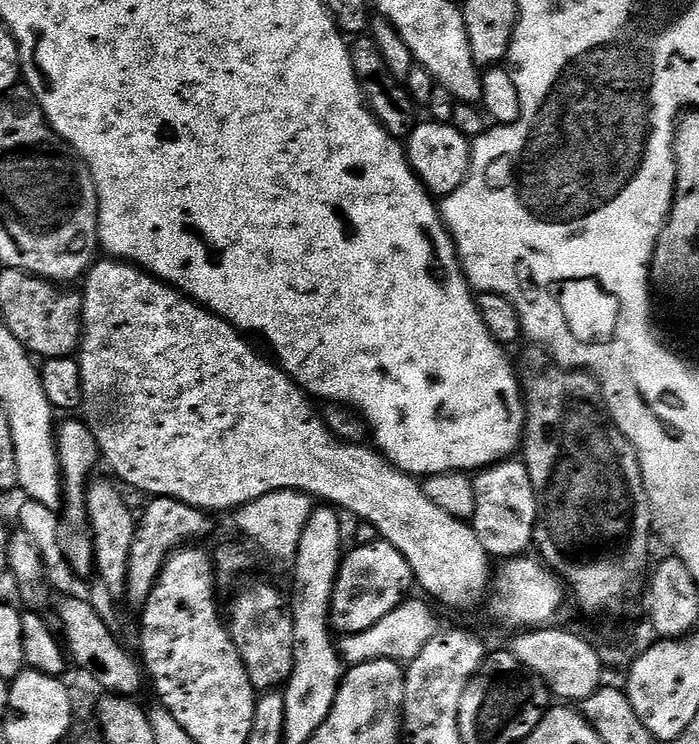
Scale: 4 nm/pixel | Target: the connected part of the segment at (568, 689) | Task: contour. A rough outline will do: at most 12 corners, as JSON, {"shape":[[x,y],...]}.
{"shape":[[557,626],[524,630],[510,651],[560,702],[602,687],[593,641]]}

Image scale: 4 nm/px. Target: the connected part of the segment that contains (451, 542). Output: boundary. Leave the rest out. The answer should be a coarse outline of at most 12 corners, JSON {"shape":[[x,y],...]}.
{"shape":[[143,268],[83,277],[103,463],[209,514],[307,492],[437,605],[493,557]]}

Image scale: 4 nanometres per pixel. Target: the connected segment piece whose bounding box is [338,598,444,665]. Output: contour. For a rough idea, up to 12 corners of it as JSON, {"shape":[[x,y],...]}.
{"shape":[[409,598],[338,644],[349,665],[411,663],[444,628],[429,601]]}

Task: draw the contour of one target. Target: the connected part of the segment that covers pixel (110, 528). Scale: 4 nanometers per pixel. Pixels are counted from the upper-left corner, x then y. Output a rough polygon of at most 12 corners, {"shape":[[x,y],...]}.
{"shape":[[111,479],[88,485],[95,571],[125,595],[137,517]]}

